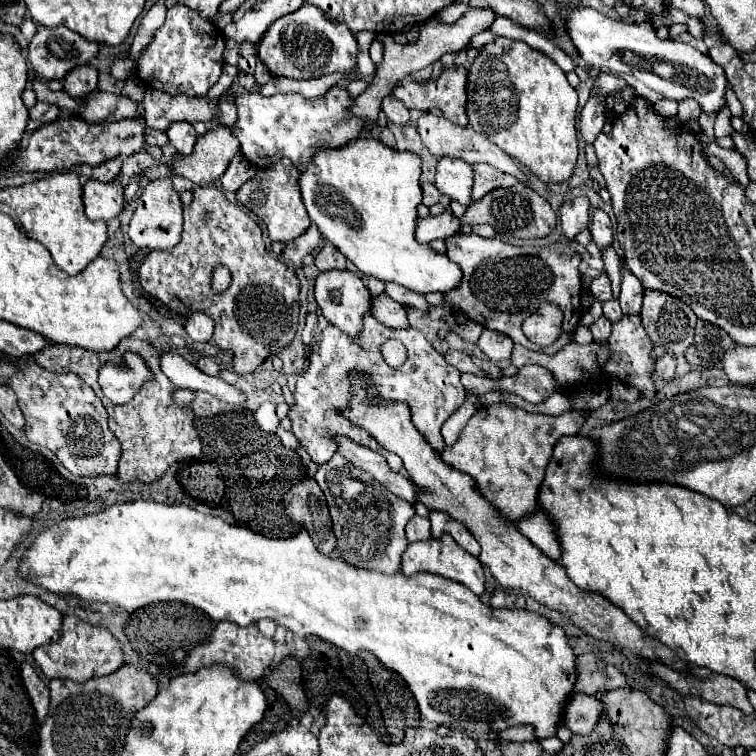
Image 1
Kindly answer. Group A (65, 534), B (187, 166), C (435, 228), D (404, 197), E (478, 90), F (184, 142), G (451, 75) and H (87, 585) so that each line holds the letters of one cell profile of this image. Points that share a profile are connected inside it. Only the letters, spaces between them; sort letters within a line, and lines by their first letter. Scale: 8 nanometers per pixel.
A H
B
C
D
E
F
G

